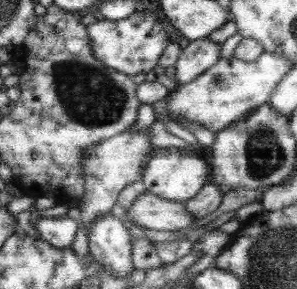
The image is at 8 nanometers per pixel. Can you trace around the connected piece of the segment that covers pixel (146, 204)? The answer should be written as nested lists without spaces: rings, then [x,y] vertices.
[[[149,192],[142,193],[125,211],[135,224],[156,231],[180,230],[196,222],[188,215],[185,202],[162,200]]]

